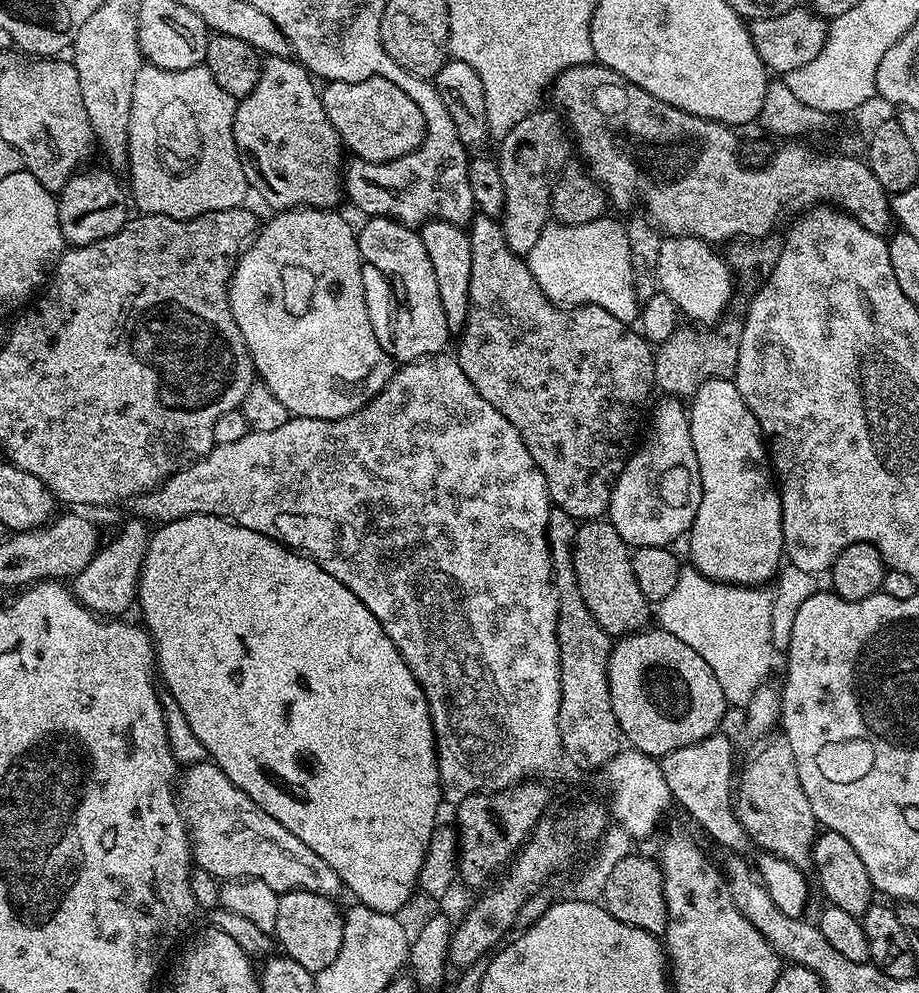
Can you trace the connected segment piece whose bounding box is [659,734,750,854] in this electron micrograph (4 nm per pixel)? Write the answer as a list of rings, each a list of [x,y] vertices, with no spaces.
[[[723,734],[708,736],[702,742],[682,746],[670,754],[659,757],[662,778],[670,786],[670,794],[681,804],[708,836],[713,836],[729,853],[744,854],[750,848],[746,830],[738,822],[734,807],[734,768],[732,772],[732,744]]]

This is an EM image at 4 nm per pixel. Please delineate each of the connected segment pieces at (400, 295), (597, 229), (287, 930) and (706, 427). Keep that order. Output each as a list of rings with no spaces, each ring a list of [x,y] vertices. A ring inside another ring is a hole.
[[[370,216],[363,222],[365,224],[359,225],[356,233],[361,261],[369,269],[377,268],[388,279],[388,284],[392,287],[397,302],[400,303],[400,313],[397,314],[396,325],[392,328],[392,344],[390,340],[390,351],[395,363],[409,364],[424,356],[441,355],[447,349],[444,347],[450,339],[446,310],[442,306],[442,298],[438,298],[438,281],[434,278],[434,266],[430,266],[430,254],[426,254],[426,246],[422,242],[419,231],[407,224],[399,224],[389,216]]]
[[[608,219],[585,224],[548,223],[534,242],[534,250],[527,254],[528,269],[552,303],[602,306],[623,324],[631,325],[639,317],[641,301],[634,294],[630,242],[625,225]]]
[[[306,890],[285,892],[278,902],[278,922],[274,940],[282,947],[283,955],[288,956],[298,966],[306,966],[313,974],[326,970],[338,950],[342,950],[342,926],[344,918],[341,909],[336,909],[337,901],[331,896],[314,894]]]
[[[731,379],[707,380],[691,397],[688,421],[702,478],[702,502],[698,502],[698,514],[686,536],[688,552],[692,555],[691,567],[708,580],[723,584],[767,585],[779,573],[785,554],[780,490],[774,483],[770,452],[760,431],[760,421],[750,406],[746,406]]]

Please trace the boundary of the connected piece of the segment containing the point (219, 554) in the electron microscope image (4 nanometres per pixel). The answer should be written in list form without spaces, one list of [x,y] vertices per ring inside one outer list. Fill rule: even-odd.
[[[187,516],[159,525],[151,533],[140,571],[139,608],[144,615],[143,627],[148,629],[152,638],[159,679],[162,684],[164,679],[166,692],[178,702],[194,737],[205,746],[207,759],[217,764],[242,794],[266,810],[274,822],[282,822],[298,842],[306,842],[306,846],[310,846],[310,850],[314,850],[314,854],[338,874],[341,885],[347,891],[349,888],[359,903],[370,910],[399,913],[399,908],[411,898],[412,891],[417,891],[422,858],[426,858],[430,834],[438,823],[436,815],[442,805],[442,793],[436,765],[436,735],[426,694],[422,694],[422,686],[418,686],[402,654],[398,654],[398,646],[394,646],[386,630],[382,630],[382,622],[378,622],[378,618],[374,618],[374,614],[370,614],[363,602],[345,584],[338,582],[334,574],[326,574],[311,556],[285,548],[279,540],[246,530],[246,526],[233,524],[222,516]]]

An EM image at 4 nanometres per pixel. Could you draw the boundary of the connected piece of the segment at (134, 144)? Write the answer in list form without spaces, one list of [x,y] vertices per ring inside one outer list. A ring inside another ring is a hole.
[[[147,62],[141,63],[138,70],[138,78],[134,78],[134,98],[132,99],[132,117],[130,118],[130,173],[132,172],[132,188],[130,184],[130,200],[133,205],[140,207],[141,213],[149,216],[169,216],[179,220],[189,220],[195,216],[201,216],[207,212],[217,212],[218,210],[230,210],[241,207],[245,203],[244,199],[250,196],[248,179],[242,170],[240,156],[236,152],[236,143],[232,133],[232,119],[236,113],[237,97],[226,94],[218,82],[214,82],[214,74],[203,66],[191,68],[190,70],[162,70],[158,66]],[[172,150],[184,154],[186,152],[200,152],[200,156],[188,156],[186,158],[172,155]]]

